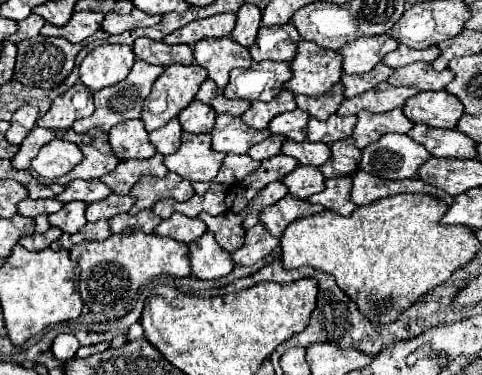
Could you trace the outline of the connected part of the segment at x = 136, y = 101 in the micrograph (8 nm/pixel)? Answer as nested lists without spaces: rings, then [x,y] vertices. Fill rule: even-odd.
[[[134,61],[132,69],[130,69],[130,75],[120,81],[118,85],[112,85],[112,87],[106,87],[106,89],[100,89],[94,93],[94,105],[96,105],[96,111],[90,115],[90,117],[84,117],[84,119],[78,119],[72,129],[76,133],[88,133],[90,129],[102,129],[102,131],[110,131],[114,125],[122,123],[122,121],[130,121],[130,119],[140,119],[142,117],[142,107],[144,107],[144,99],[150,95],[150,89],[154,85],[154,81],[158,79],[158,75],[164,73],[164,67],[160,65],[148,65],[146,61]]]

